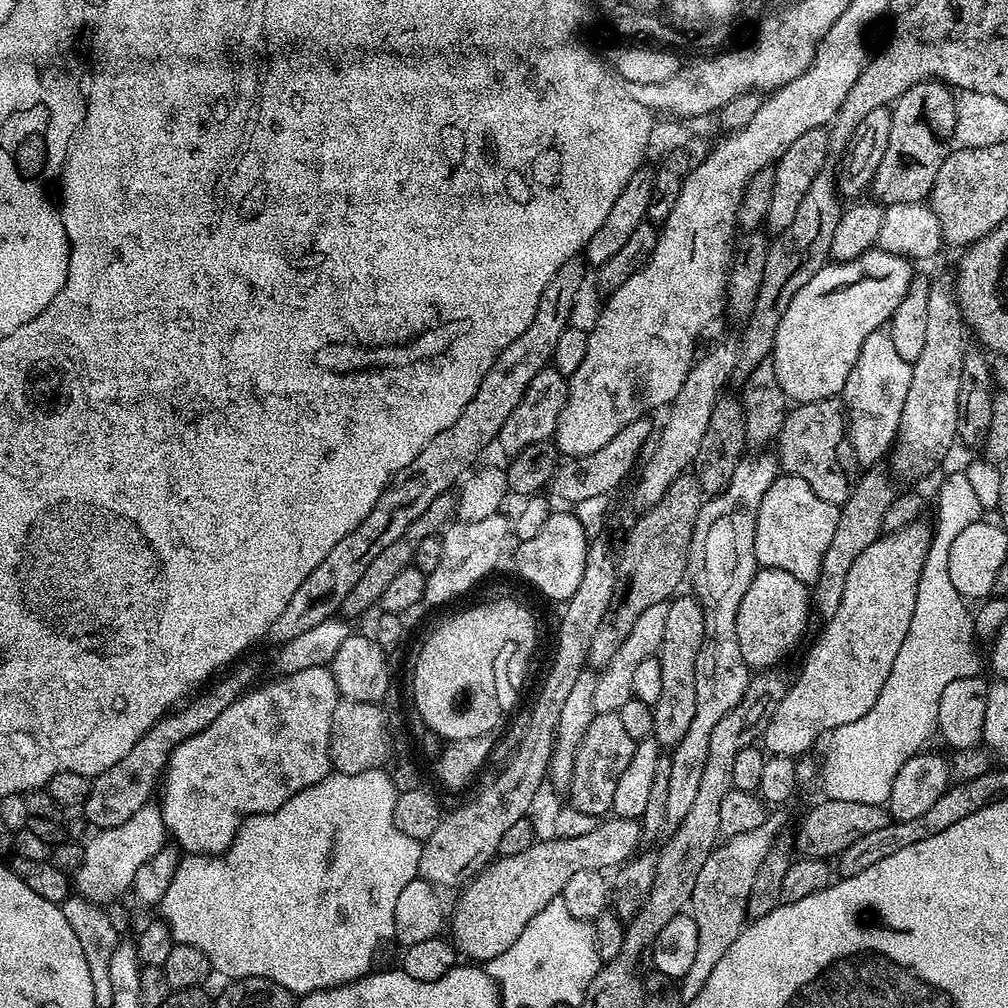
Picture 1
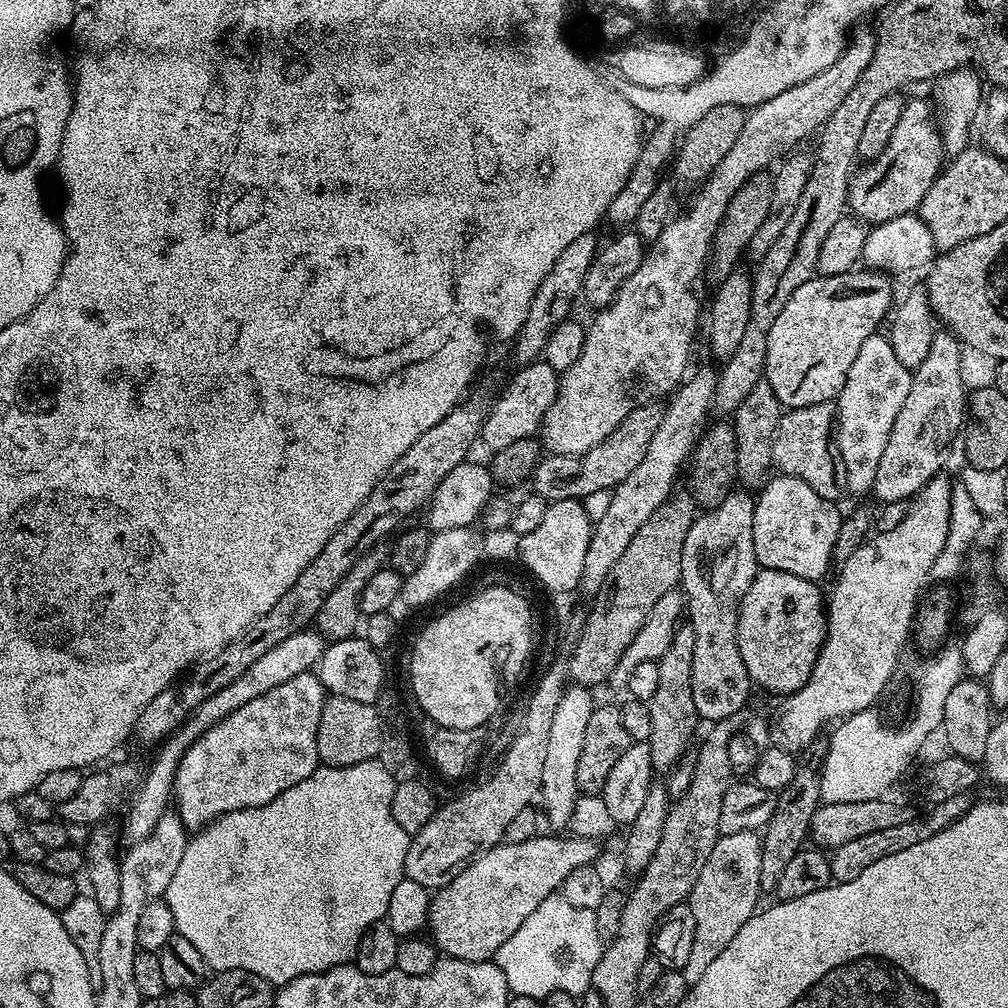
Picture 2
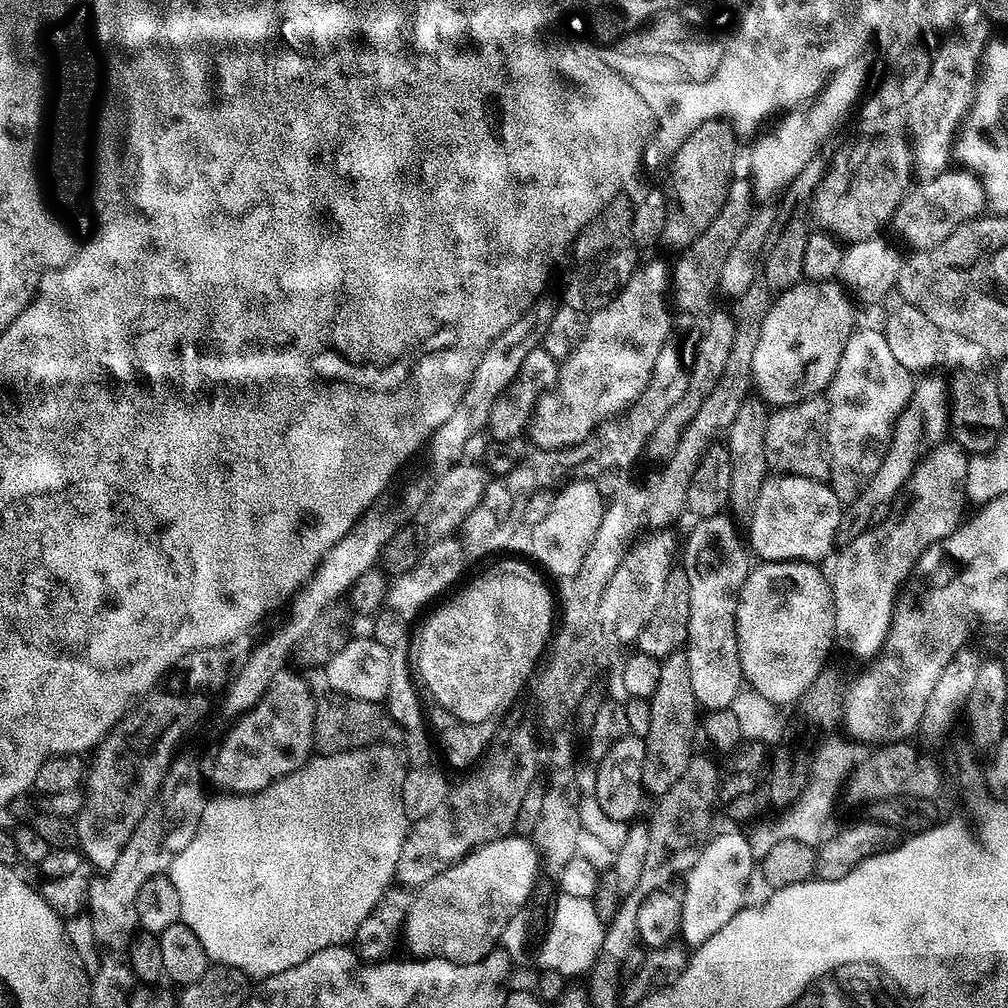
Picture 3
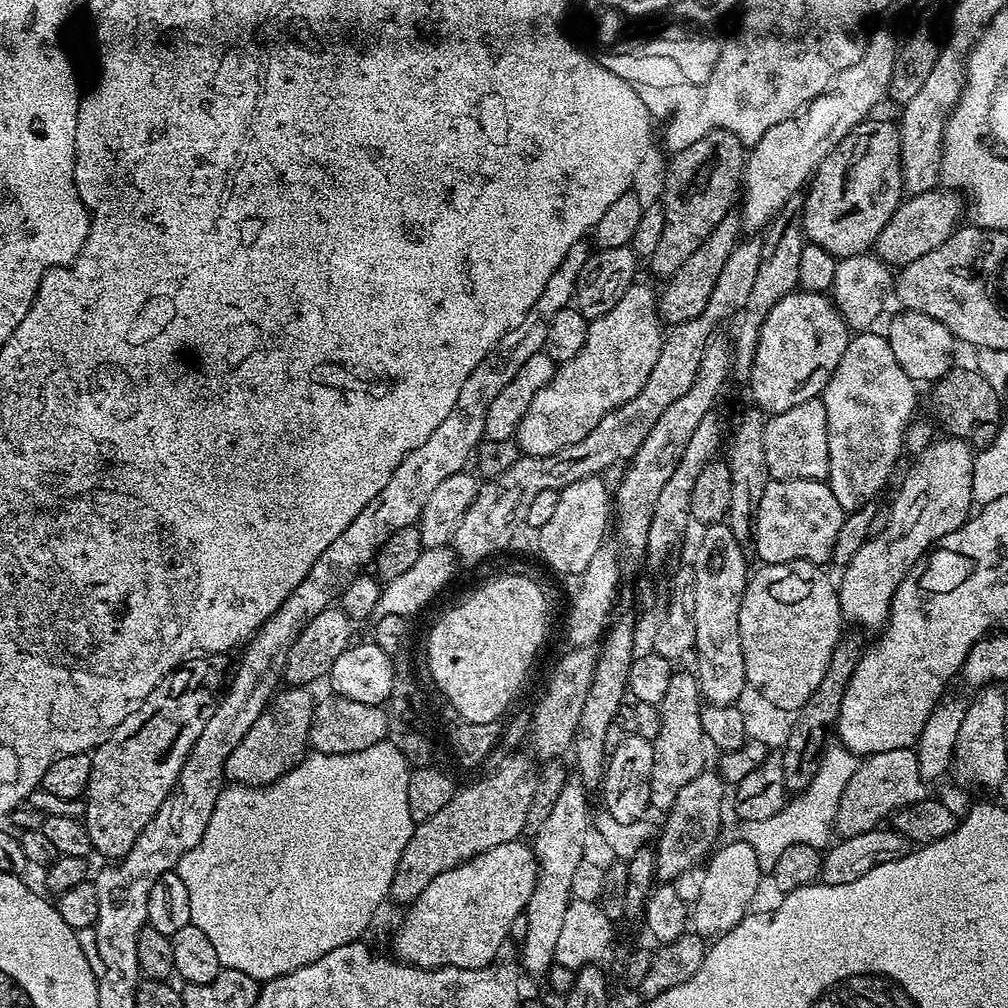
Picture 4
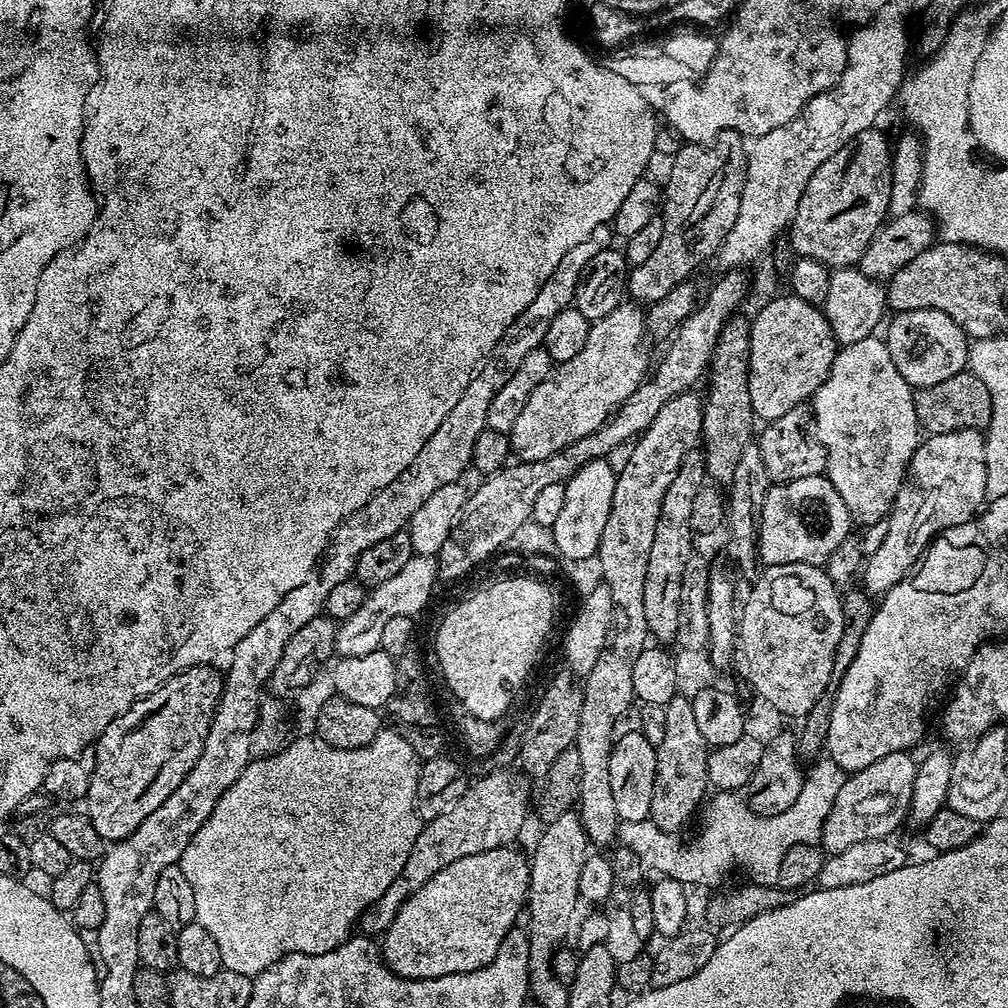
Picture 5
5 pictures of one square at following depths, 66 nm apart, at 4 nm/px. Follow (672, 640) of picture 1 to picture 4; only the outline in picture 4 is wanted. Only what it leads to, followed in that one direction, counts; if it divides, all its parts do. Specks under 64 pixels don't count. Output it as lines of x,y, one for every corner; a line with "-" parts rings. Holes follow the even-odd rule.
673,671
666,682
658,707
660,710
658,734
652,740
654,764
650,766
651,807
667,810
674,802
674,798
678,798
678,790
682,790
686,782
690,782
706,768
704,764
706,741
700,717
702,697
695,675
691,671

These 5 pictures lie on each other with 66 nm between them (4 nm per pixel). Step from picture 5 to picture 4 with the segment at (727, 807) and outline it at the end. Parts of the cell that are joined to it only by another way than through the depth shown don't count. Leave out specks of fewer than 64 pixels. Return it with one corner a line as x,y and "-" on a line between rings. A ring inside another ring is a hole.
843,746
835,747
825,747
807,786
795,793
777,816
751,825
750,843
761,865
771,865
778,858
778,854
786,850
786,846
805,844
821,850
829,847
828,828
830,832
830,825
836,819
836,807
840,805
842,794
858,767
855,753

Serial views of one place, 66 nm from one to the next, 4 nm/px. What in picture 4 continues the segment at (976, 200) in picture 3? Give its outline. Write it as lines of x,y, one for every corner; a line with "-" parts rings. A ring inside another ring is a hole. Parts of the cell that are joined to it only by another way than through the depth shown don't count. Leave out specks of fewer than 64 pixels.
933,190
923,192
917,196
908,196
899,206
896,212
886,222
882,234
878,234
874,245
885,264
889,266
903,266
914,262
914,258
922,258
922,254
930,254
934,246
942,246
946,238
956,231
961,223
960,211
965,211
966,204
955,196
957,193
940,192

